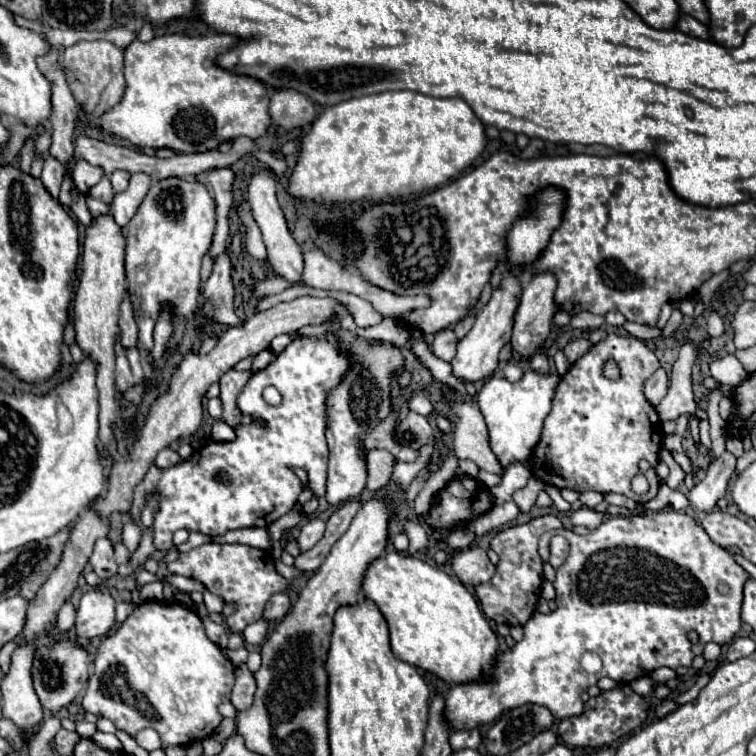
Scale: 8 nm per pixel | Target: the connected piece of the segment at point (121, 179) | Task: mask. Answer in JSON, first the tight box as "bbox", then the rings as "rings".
{"bbox":[109,170,129,192],"rings":[[[117,170],[117,172],[113,172],[111,176],[109,176],[109,180],[111,180],[111,184],[113,184],[113,190],[115,192],[123,192],[125,188],[127,188],[127,184],[129,184],[129,172],[125,172],[125,170]]]}

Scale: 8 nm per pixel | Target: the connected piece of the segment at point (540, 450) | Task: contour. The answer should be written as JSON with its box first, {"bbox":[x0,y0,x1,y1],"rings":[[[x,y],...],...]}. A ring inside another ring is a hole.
{"bbox":[529,334,663,502],"rings":[[[609,334],[605,340],[593,344],[587,354],[583,354],[569,372],[561,378],[555,398],[553,398],[553,410],[545,420],[545,428],[541,434],[541,440],[537,442],[529,466],[533,468],[533,476],[541,480],[543,484],[555,486],[555,488],[571,488],[575,492],[587,492],[595,490],[601,494],[607,492],[619,492],[635,502],[649,502],[657,496],[659,490],[659,476],[655,466],[659,464],[659,450],[663,442],[663,428],[661,420],[655,412],[655,408],[645,400],[643,396],[643,382],[659,368],[657,356],[637,338],[633,336],[617,336]],[[613,360],[619,368],[619,380],[607,380],[603,376],[605,362]],[[639,460],[651,462],[651,468],[647,470],[649,480],[649,492],[643,496],[635,496],[631,490],[631,478],[639,472]]]}

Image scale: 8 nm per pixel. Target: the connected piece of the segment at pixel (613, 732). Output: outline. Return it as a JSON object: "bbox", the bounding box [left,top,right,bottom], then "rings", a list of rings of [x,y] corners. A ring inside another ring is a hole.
{"bbox":[559,686,649,746],"rings":[[[619,686],[609,692],[601,692],[597,698],[589,698],[585,702],[585,712],[581,716],[573,716],[567,720],[559,722],[559,736],[565,740],[567,746],[603,746],[611,744],[619,734],[633,732],[635,726],[633,722],[645,720],[647,718],[649,704],[645,702],[643,696],[637,696],[629,686]]]}

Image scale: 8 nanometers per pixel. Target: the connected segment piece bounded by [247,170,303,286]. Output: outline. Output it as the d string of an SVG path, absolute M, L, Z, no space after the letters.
M269 170L255 172L249 178L247 198L249 198L251 210L253 210L253 218L255 218L255 222L261 228L261 234L263 234L263 242L267 246L271 268L275 270L277 276L285 278L287 282L291 282L295 286L303 286L303 280L301 280L301 276L303 276L303 252L301 252L299 244L293 240L293 236L291 236L289 228L287 228L283 210L279 208L279 202L275 198L275 180L271 178L271 172Z

